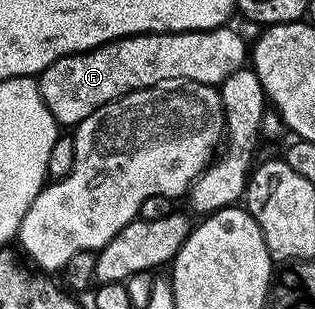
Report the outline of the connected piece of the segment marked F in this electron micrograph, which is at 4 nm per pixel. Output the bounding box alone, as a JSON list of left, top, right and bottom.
[38,25,245,129]

